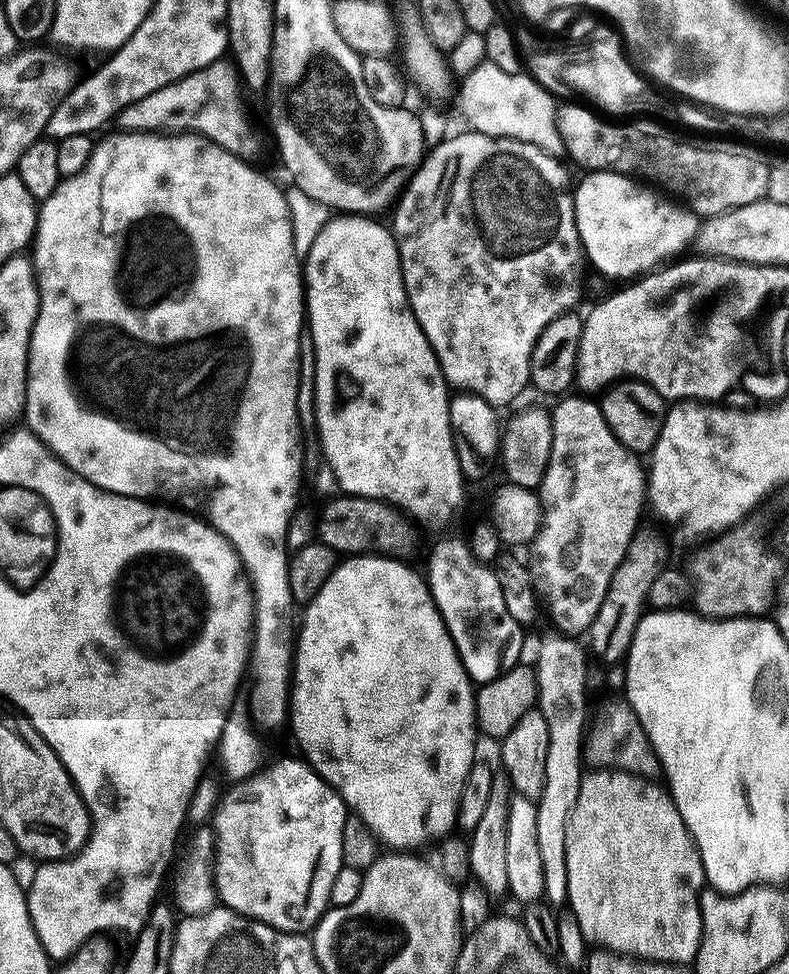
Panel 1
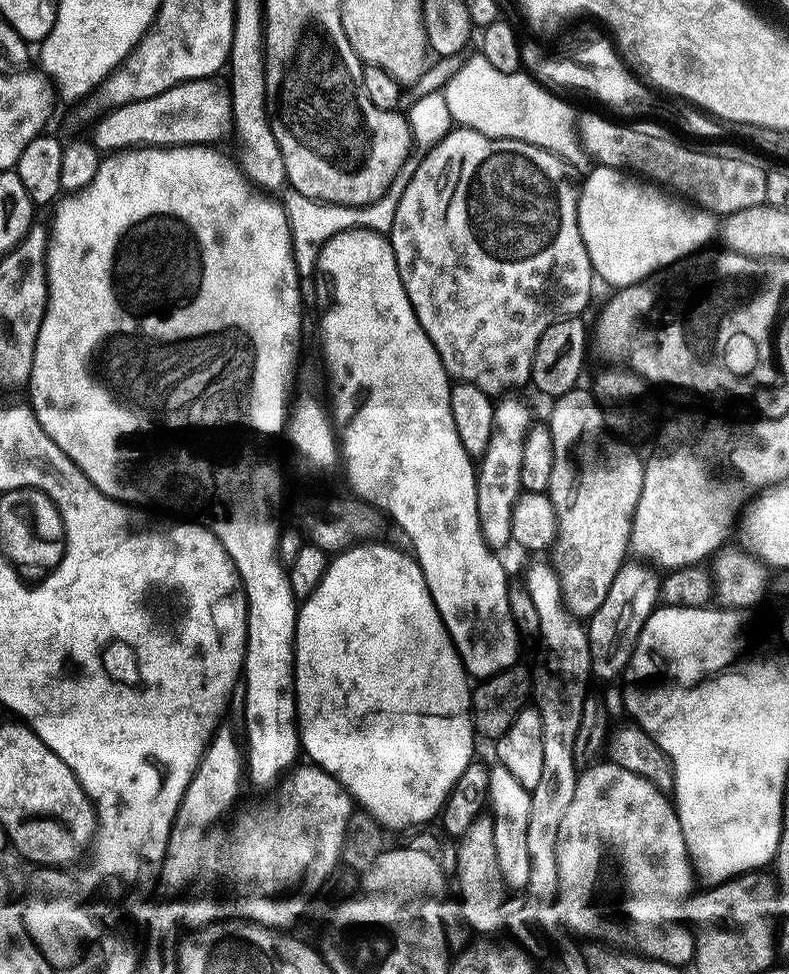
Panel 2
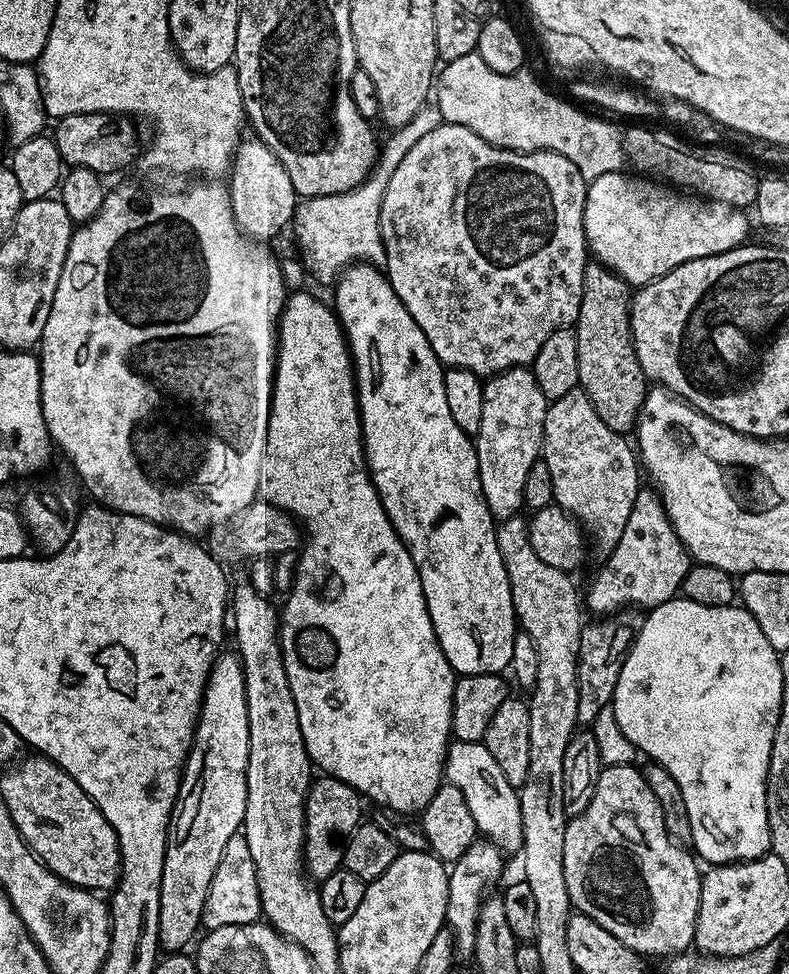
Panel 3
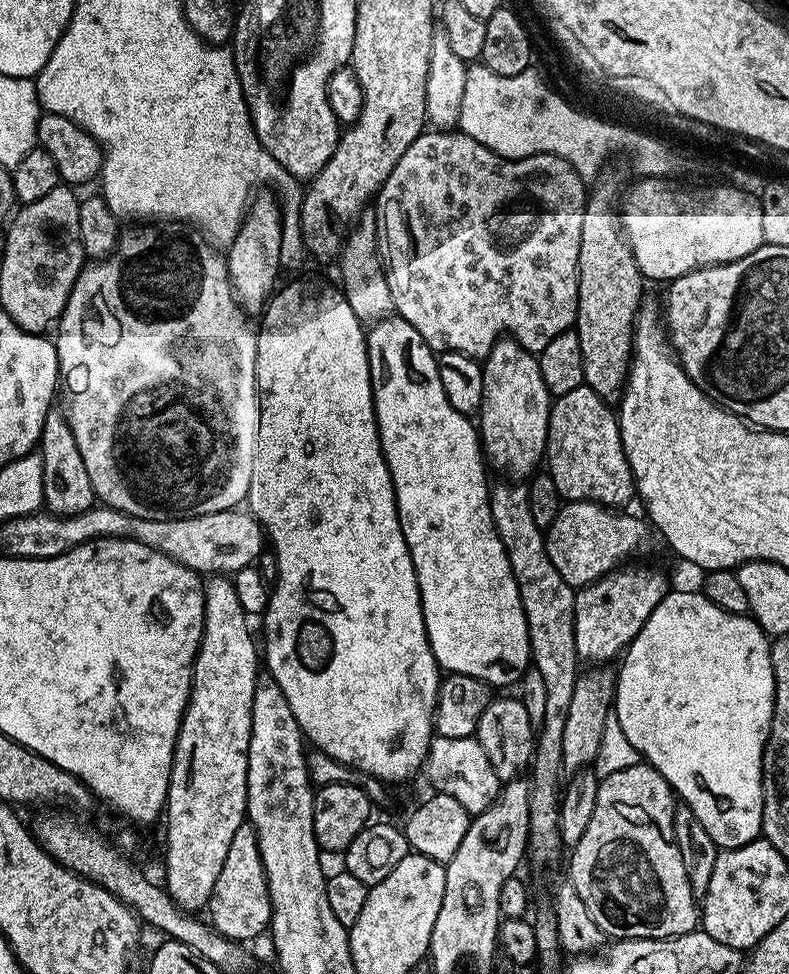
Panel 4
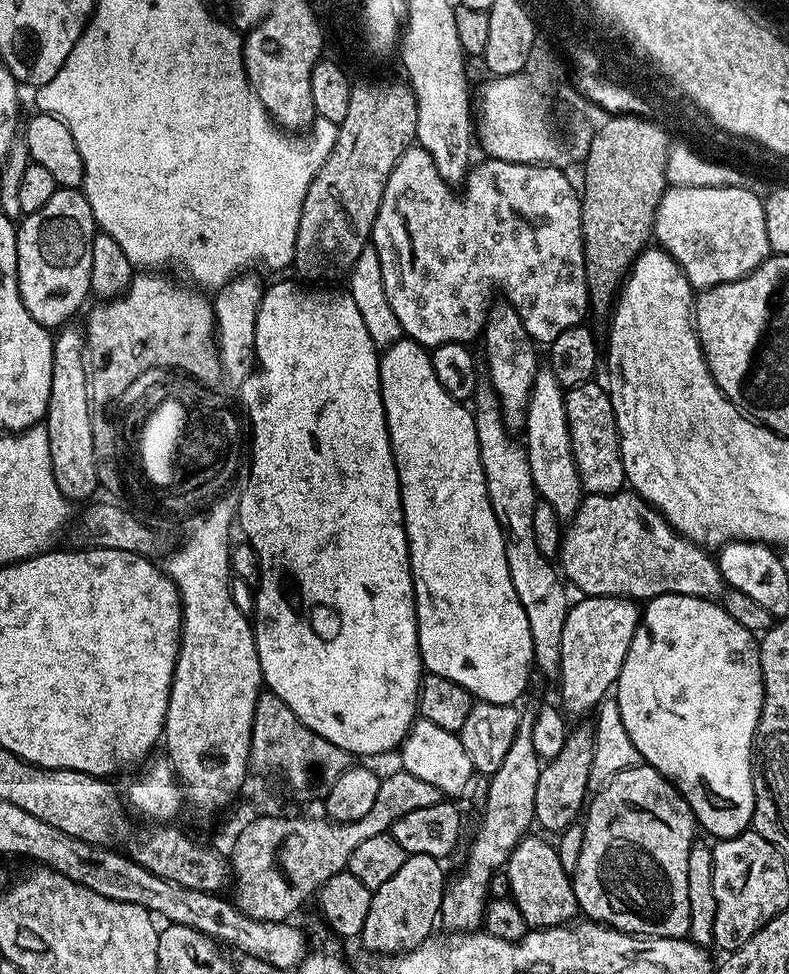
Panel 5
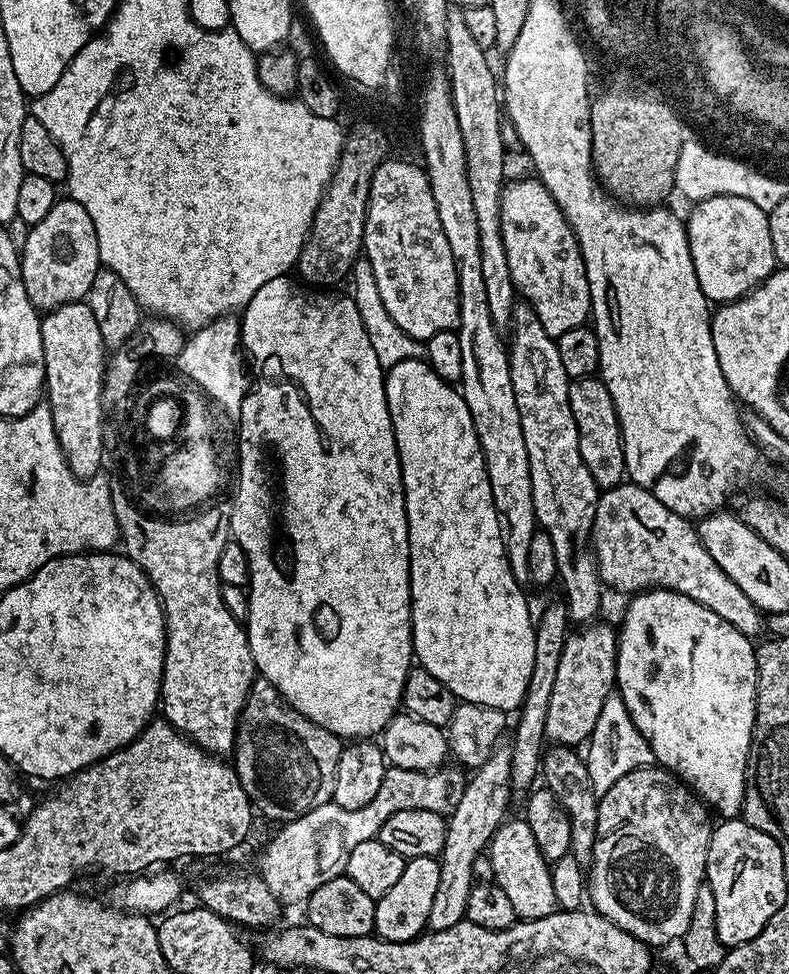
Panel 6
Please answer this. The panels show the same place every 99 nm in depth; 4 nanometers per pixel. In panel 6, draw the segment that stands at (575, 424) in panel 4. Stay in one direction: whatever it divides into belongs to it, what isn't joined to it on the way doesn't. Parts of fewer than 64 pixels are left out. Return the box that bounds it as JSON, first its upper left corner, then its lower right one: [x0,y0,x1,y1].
[568,376,625,489]

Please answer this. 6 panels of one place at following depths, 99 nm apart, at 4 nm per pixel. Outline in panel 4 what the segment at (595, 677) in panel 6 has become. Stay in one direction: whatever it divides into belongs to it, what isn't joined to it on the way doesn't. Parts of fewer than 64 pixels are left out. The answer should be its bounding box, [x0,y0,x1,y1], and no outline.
[574,568,670,666]

